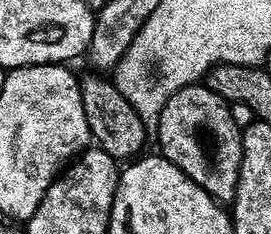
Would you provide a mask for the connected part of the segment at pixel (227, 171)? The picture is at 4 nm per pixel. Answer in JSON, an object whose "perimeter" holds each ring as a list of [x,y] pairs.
{"perimeter":[[[201,83],[180,87],[169,98],[167,105],[163,105],[155,124],[155,130],[157,130],[157,143],[161,146],[158,147],[160,154],[164,155],[167,161],[183,169],[183,173],[187,173],[187,177],[191,177],[195,185],[202,187],[218,203],[232,204],[236,196],[236,183],[240,177],[242,128],[235,125],[231,117],[231,106],[223,97],[219,97],[219,93],[211,93],[211,89],[207,89]]]}

